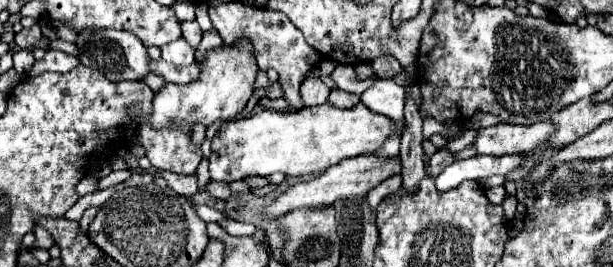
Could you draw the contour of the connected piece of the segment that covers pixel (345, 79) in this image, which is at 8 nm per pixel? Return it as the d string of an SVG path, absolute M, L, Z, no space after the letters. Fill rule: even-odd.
M342 63L336 66L330 76L339 89L356 95L361 95L376 80L376 78L370 78L360 81L356 77L354 66Z

